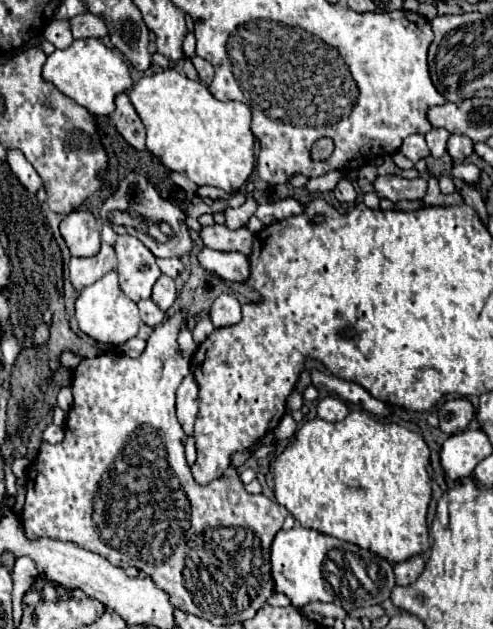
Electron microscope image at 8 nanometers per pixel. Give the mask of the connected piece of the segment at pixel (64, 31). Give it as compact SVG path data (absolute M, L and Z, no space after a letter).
M51 20L51 24L43 30L43 38L55 48L67 48L73 42L69 20Z

